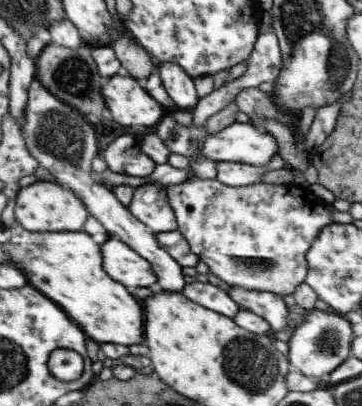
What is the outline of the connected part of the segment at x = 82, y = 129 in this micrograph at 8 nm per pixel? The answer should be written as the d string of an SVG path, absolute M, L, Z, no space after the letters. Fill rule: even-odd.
M34 78L27 88L27 101L20 129L28 154L38 161L38 166L47 170L55 182L66 186L66 189L69 188L81 200L87 214L93 216L110 236L114 234L120 242L124 242L144 260L148 260L158 278L156 284L162 290L170 292L182 290L184 276L180 272L180 266L170 256L164 254L165 250L158 246L153 233L134 218L127 207L116 200L110 187L96 183L90 177L90 163L97 157L96 134L82 114L49 93Z

